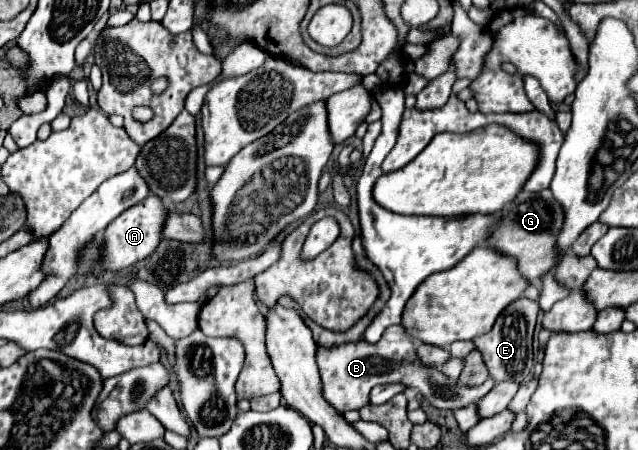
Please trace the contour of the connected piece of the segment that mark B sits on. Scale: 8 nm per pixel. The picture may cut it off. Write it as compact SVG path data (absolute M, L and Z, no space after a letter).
M401 324L389 326L377 344L359 340L331 348L317 346L315 358L321 374L321 394L339 412L359 410L369 404L369 390L377 384L403 384L407 388L415 388L431 406L439 410L457 410L475 404L495 386L491 378L487 378L479 386L465 386L459 382L451 382L439 368L425 366L417 358L413 338L405 334Z

